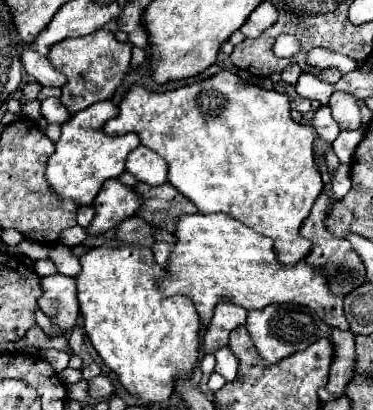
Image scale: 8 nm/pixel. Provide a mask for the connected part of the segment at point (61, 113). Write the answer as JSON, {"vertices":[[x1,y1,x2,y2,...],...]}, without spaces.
{"vertices":[[45,98,41,102,41,114,47,122,59,122,63,124,65,120,69,120,69,112,67,108,63,108,63,104,59,102,59,98]]}

